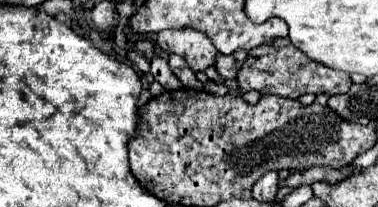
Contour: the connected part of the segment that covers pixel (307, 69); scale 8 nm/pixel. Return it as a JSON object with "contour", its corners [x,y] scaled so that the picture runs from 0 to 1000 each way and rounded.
{"contour":[[[741,184],[741,232],[735,251],[714,251],[714,271],[656,271],[656,290],[646,300],[646,319],[635,329],[630,367],[624,367],[630,425],[640,454],[677,435],[688,454],[730,454],[730,464],[751,464],[751,473],[794,473],[799,454],[910,454],[921,444],[921,425],[931,415],[931,386],[921,357],[862,329],[852,309],[825,300],[815,271],[804,271],[794,242],[783,242],[772,222],[772,203],[762,184]]]}

